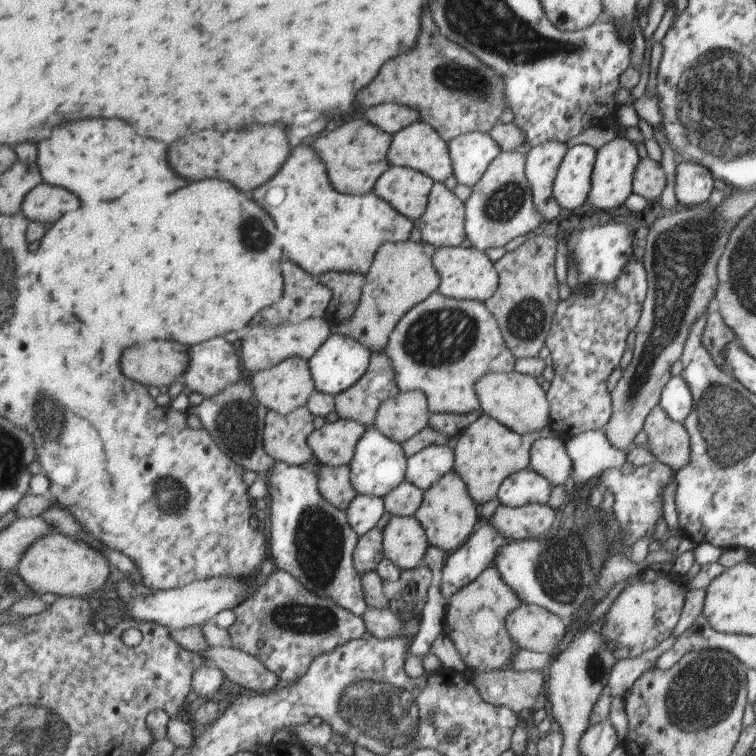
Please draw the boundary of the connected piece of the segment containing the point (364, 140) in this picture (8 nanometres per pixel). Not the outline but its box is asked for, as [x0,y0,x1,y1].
[311,118,392,194]

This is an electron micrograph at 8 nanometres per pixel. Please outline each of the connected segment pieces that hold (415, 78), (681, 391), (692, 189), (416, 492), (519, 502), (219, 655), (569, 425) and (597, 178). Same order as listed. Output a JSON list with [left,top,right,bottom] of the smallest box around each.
[[357,9,507,141],[658,375,693,423],[673,159,713,207],[382,479,423,517],[496,469,551,507],[197,644,278,692],[545,256,647,440],[587,138,640,211]]

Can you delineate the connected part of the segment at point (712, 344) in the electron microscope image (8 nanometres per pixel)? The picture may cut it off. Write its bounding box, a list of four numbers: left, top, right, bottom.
[701,312,738,369]

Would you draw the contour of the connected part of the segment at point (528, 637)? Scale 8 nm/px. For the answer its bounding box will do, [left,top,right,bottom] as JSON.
[505,602,565,654]

